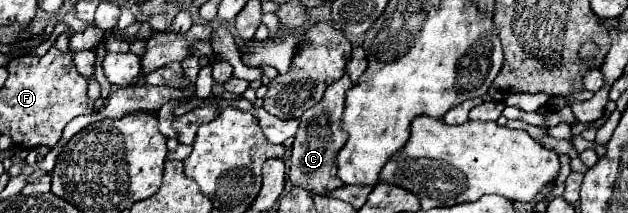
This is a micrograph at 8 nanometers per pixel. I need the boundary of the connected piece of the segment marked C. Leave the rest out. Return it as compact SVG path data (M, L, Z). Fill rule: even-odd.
M344 73L336 83L332 83L332 87L328 87L328 91L324 93L324 97L320 99L320 103L316 103L316 107L304 111L304 115L300 117L300 127L296 133L296 141L292 145L292 165L288 171L288 179L294 185L300 185L308 191L314 193L324 193L324 191L332 191L336 187L342 185L342 181L336 177L336 155L342 149L342 145L346 143L346 131L342 131L340 123L342 123L342 113L344 113L344 99L346 99L346 91L352 87L352 81L348 79L348 73Z

